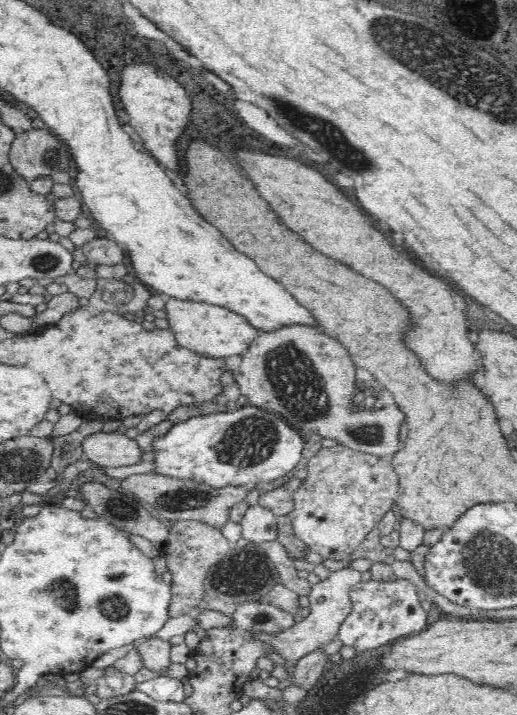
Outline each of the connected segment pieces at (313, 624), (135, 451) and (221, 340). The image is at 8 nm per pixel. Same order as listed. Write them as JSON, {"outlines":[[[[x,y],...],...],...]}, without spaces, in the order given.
{"outlines":[[[[342,564],[340,570],[330,571],[330,574],[328,574],[325,580],[311,586],[309,593],[310,614],[303,621],[294,622],[288,628],[280,628],[280,630],[274,630],[274,632],[246,628],[244,633],[250,639],[254,639],[254,641],[262,643],[263,646],[267,646],[269,650],[278,654],[280,658],[294,662],[300,656],[310,653],[310,650],[314,650],[316,646],[320,646],[320,644],[324,646],[324,644],[335,638],[334,630],[336,630],[336,626],[340,624],[340,620],[344,619],[350,611],[350,601],[348,601],[346,592],[348,592],[348,588],[352,584],[356,584],[361,579],[358,570],[350,567],[350,565]]],[[[115,431],[89,435],[82,442],[83,454],[103,468],[122,468],[140,464],[144,452],[134,439]]],[[[168,295],[162,308],[166,311],[169,329],[174,334],[176,343],[206,355],[224,355],[232,361],[246,351],[247,344],[254,339],[258,330],[246,315],[217,303],[198,302],[194,299]]]]}

